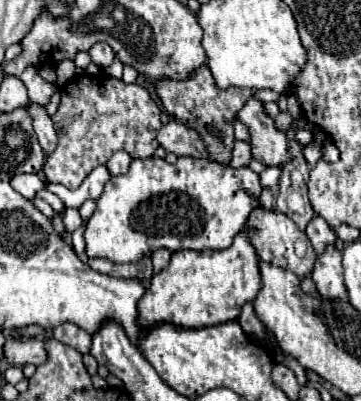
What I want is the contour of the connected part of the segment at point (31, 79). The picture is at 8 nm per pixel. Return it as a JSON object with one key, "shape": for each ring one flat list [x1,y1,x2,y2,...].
{"shape":[[28,65,28,67,24,69,24,73,20,75,20,81,26,85,30,101,40,103,40,105,46,105,48,99,50,99,50,95,56,91,56,87,50,85,50,83,46,83,32,65]]}

